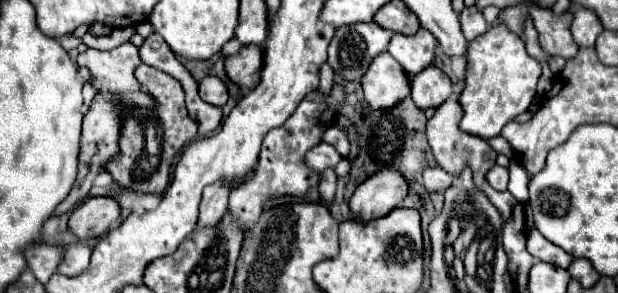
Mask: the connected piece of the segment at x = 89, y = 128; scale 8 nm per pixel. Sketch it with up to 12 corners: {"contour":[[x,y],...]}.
{"contour":[[138,47],[86,49],[94,97],[82,127],[78,181],[56,209],[88,197],[120,155],[126,111],[154,109],[134,71]]}

